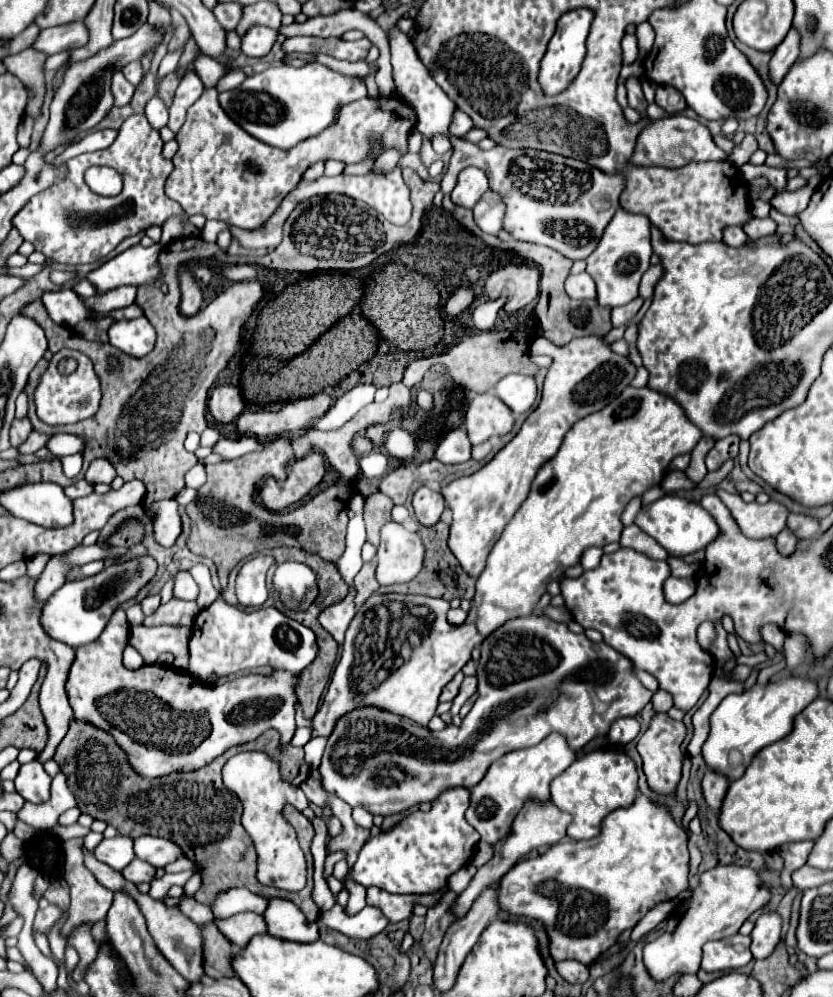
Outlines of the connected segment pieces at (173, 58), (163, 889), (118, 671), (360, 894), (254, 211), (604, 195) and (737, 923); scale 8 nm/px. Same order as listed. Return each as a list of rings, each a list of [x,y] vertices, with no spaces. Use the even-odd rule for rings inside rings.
[[[184,48],[177,50],[177,53],[171,53],[171,55],[167,55],[163,61],[161,61],[161,65],[159,65],[159,71],[157,71],[157,79],[163,79],[167,73],[171,73],[171,71],[175,71],[175,67],[177,67],[177,61],[179,61],[179,57],[184,52]]]
[[[175,873],[175,875],[163,875],[161,879],[153,879],[151,889],[149,889],[149,895],[151,895],[153,899],[163,899],[165,893],[167,893],[167,889],[169,889],[171,885],[179,885],[179,883],[181,883],[181,887],[183,887],[189,877],[191,877],[189,873]]]
[[[119,607],[109,623],[105,625],[103,633],[97,637],[95,643],[87,643],[87,645],[81,645],[75,649],[75,661],[71,665],[71,671],[69,671],[69,679],[67,679],[67,697],[69,697],[69,703],[71,703],[71,709],[75,713],[77,719],[81,721],[87,721],[87,723],[93,723],[97,727],[101,727],[103,731],[111,733],[117,741],[117,745],[121,749],[125,749],[127,757],[129,757],[129,763],[133,765],[133,769],[143,775],[143,777],[163,777],[163,775],[169,775],[169,773],[175,773],[175,771],[195,771],[195,769],[201,769],[205,765],[209,765],[217,753],[225,753],[225,749],[229,749],[231,745],[241,745],[241,743],[247,743],[247,741],[253,741],[257,739],[261,733],[265,733],[267,729],[277,729],[283,737],[283,743],[291,741],[297,725],[295,725],[295,703],[297,703],[297,695],[295,695],[295,687],[299,683],[299,673],[291,673],[291,671],[271,671],[271,675],[243,675],[243,677],[237,677],[233,681],[227,681],[227,683],[215,683],[213,687],[209,687],[207,683],[195,679],[191,673],[185,673],[185,671],[177,671],[175,667],[159,667],[159,665],[145,665],[141,669],[127,669],[123,663],[121,663],[121,657],[123,657],[123,649],[127,645],[127,637],[129,637],[129,623],[127,623],[127,617],[125,617],[125,611]]]
[[[349,875],[349,879],[347,879],[347,885],[345,885],[345,889],[349,891],[349,903],[347,903],[347,913],[349,915],[355,915],[355,913],[359,913],[363,907],[365,907],[365,887],[361,887],[361,885],[357,885],[355,881],[353,881],[353,877]]]
[[[205,89],[189,107],[187,121],[177,133],[179,151],[173,157],[175,169],[167,177],[165,195],[177,201],[187,215],[225,221],[241,229],[261,227],[279,207],[281,199],[299,183],[307,167],[319,159],[359,163],[369,153],[371,137],[383,137],[385,149],[399,147],[407,153],[407,135],[415,127],[415,111],[399,97],[357,99],[341,109],[339,121],[315,137],[309,137],[289,151],[275,149],[253,139],[217,105],[217,89]]]
[[[449,135],[449,139],[453,145],[453,154],[447,171],[439,179],[441,193],[449,193],[453,189],[461,169],[467,165],[479,167],[489,177],[489,189],[501,195],[501,201],[505,203],[503,229],[513,239],[551,247],[573,261],[587,259],[595,251],[605,227],[619,209],[619,195],[621,189],[625,189],[623,171],[605,173],[585,161],[535,149],[493,147],[489,151],[481,151],[475,143],[461,141],[459,137]],[[567,221],[571,233],[557,233],[549,229],[553,223],[565,225]],[[579,223],[585,227],[577,227]]]
[[[717,865],[699,877],[699,885],[691,891],[689,901],[677,905],[669,919],[667,929],[657,939],[649,941],[643,949],[647,971],[653,979],[665,981],[673,973],[697,973],[701,963],[701,947],[713,939],[725,939],[739,931],[751,913],[765,907],[771,891],[759,877],[759,871],[741,865]]]

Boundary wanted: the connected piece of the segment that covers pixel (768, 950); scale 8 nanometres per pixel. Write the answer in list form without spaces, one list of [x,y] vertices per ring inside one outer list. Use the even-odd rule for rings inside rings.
[[[777,911],[763,913],[755,921],[755,929],[751,933],[751,953],[753,959],[765,959],[773,953],[777,943],[781,941],[781,917]]]

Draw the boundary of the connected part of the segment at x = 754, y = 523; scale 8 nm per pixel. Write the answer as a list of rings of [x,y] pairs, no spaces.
[[[717,491],[717,495],[729,507],[741,533],[749,539],[775,537],[785,527],[787,509],[777,501],[769,501],[765,505],[759,505],[759,503],[745,503],[735,493],[731,495],[725,491]]]

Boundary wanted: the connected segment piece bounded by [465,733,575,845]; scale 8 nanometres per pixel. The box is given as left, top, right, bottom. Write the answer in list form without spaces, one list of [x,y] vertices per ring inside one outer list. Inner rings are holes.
[[[553,733],[537,747],[515,749],[505,757],[491,763],[487,775],[471,789],[471,805],[465,813],[469,823],[479,831],[481,841],[497,843],[509,835],[509,827],[517,815],[517,811],[525,805],[527,799],[547,801],[549,799],[549,783],[561,775],[575,761],[575,751],[567,745],[561,733]],[[487,797],[493,803],[487,803]]]

